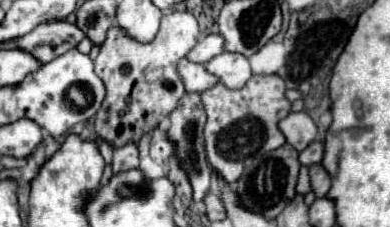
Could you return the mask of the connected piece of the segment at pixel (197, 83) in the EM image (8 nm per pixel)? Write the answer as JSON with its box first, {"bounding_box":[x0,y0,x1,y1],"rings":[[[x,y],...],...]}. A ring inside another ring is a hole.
{"bounding_box":[178,59,218,93],"rings":[[[182,59],[178,63],[178,73],[180,73],[180,79],[186,87],[186,93],[204,93],[206,89],[210,89],[218,83],[218,77],[210,75],[204,65],[190,63],[186,59]]]}

